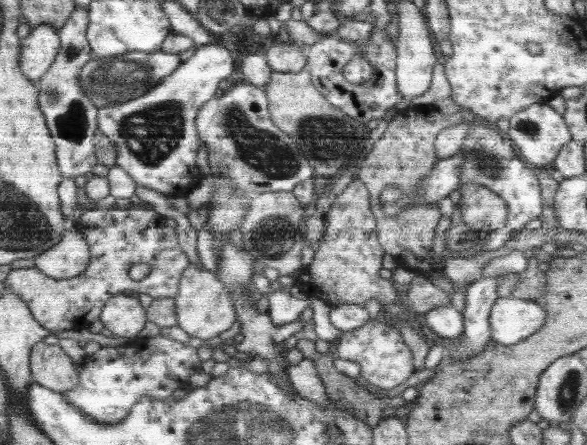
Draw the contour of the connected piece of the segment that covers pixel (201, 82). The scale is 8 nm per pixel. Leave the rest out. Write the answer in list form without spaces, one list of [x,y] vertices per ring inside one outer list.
[[[219,42],[195,48],[195,53],[182,62],[181,66],[161,82],[145,92],[143,96],[131,101],[118,103],[98,110],[98,129],[95,141],[99,163],[108,169],[118,164],[138,185],[151,188],[164,195],[185,197],[191,192],[191,186],[201,180],[199,168],[195,166],[195,156],[199,148],[197,130],[197,112],[205,106],[205,102],[215,97],[218,84],[227,76],[234,76],[238,60]]]

